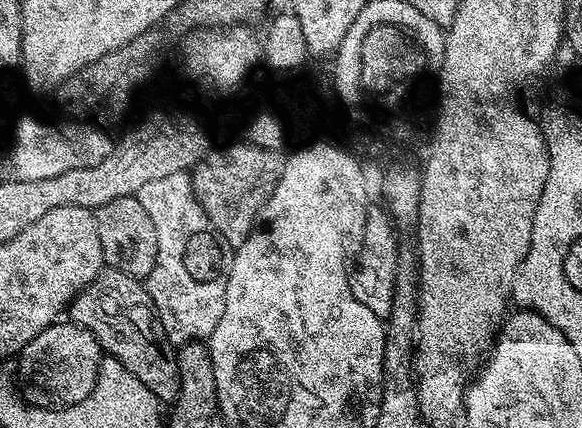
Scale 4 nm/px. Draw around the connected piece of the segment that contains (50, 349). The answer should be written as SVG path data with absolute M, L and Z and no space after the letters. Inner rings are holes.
M68 319L58 320L56 323L52 325L48 325L48 327L42 331L39 335L35 335L35 339L31 339L31 343L27 343L27 347L23 347L19 356L16 358L17 361L17 373L21 376L21 385L19 381L19 393L22 398L30 406L39 408L39 409L52 409L54 407L68 407L71 405L78 405L79 403L83 403L83 399L87 399L91 395L91 391L95 387L95 383L97 382L97 376L99 375L99 371L101 370L101 359L103 356L103 350L101 348L101 344L97 342L95 339L95 335L91 335L91 331L87 331L82 325L75 325L72 321Z

